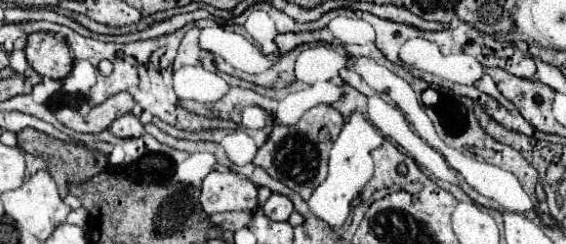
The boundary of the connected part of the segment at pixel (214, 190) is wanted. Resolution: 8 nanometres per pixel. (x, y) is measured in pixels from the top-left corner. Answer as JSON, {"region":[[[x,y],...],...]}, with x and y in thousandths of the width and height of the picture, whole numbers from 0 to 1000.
{"region":[[[375,701],[357,742],[353,832],[367,881],[392,865],[449,865],[456,848],[456,766],[413,701]]]}

